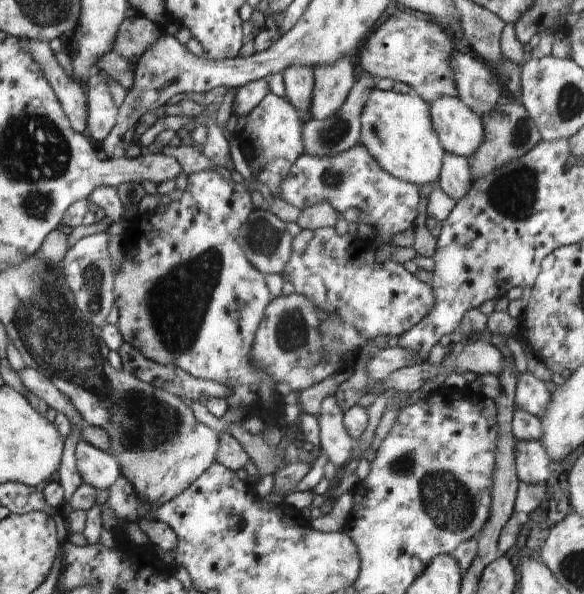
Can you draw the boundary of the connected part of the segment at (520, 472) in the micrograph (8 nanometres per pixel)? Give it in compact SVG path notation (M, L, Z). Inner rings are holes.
M536 441L518 442L516 452L517 477L528 486L546 485L550 479L552 461L547 450Z

